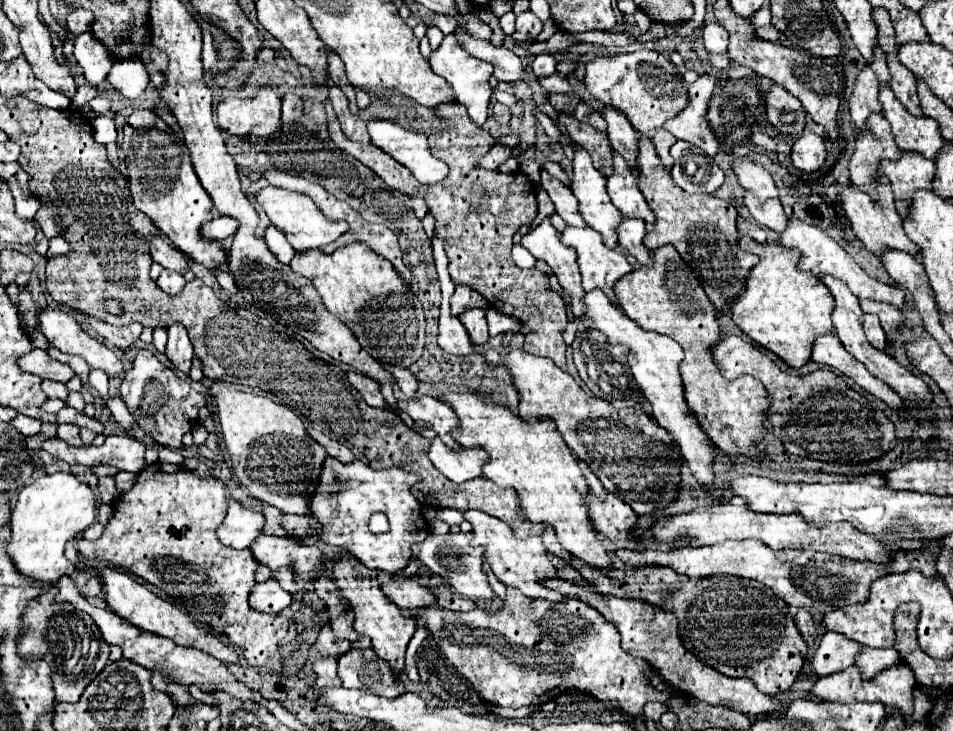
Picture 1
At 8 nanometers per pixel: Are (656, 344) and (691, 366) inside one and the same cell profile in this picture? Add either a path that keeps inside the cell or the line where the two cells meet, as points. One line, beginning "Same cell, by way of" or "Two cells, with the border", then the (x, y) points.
Two cells, with the border (619, 307), (638, 326), (647, 331), (669, 336), (682, 347), (685, 358), (680, 364), (680, 374), (684, 381), (686, 402), (700, 420)

